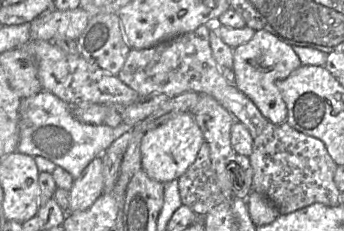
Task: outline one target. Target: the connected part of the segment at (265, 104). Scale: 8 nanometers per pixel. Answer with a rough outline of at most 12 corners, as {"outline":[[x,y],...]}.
{"outline":[[258,30],[233,50],[235,86],[272,124],[287,120],[277,81],[302,63]]}

